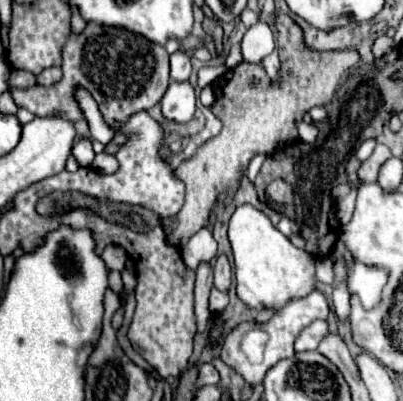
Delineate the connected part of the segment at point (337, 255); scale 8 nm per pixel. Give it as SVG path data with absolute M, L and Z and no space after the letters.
M343 240L335 242L335 248L331 250L329 258L333 262L341 260L347 268L345 272L345 284L349 294L357 294L363 308L371 310L379 304L381 300L381 292L387 284L387 272L383 272L381 268L371 268L367 264L359 264L351 252L347 252L347 246L343 244Z

